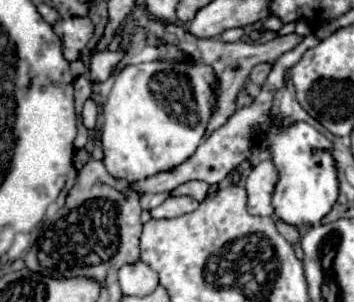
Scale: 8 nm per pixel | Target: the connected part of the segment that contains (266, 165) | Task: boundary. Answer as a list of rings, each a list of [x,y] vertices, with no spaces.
[[[260,162],[252,168],[246,190],[248,190],[248,212],[254,216],[272,216],[272,194],[278,182],[278,170],[272,162]]]

